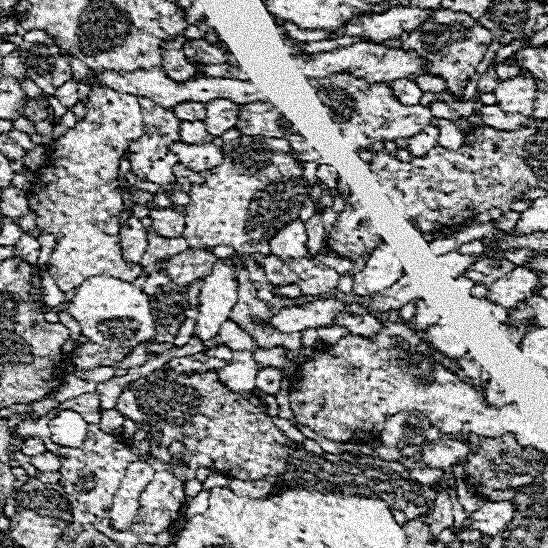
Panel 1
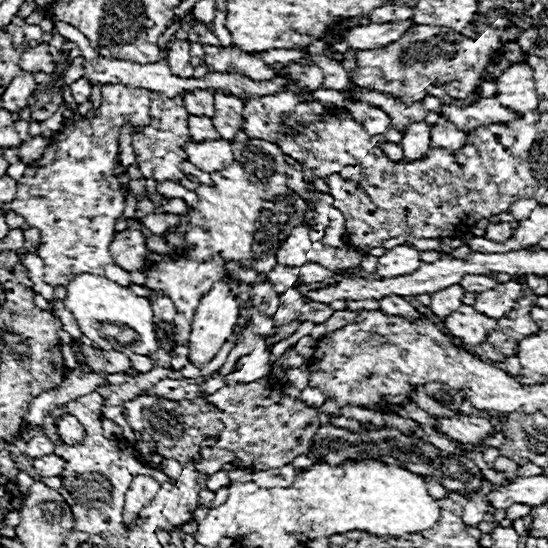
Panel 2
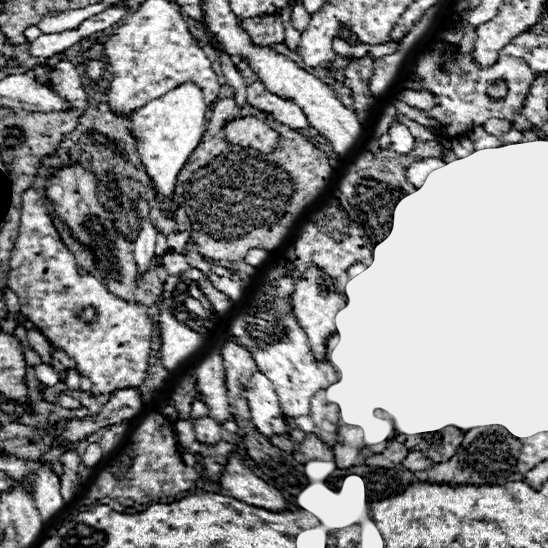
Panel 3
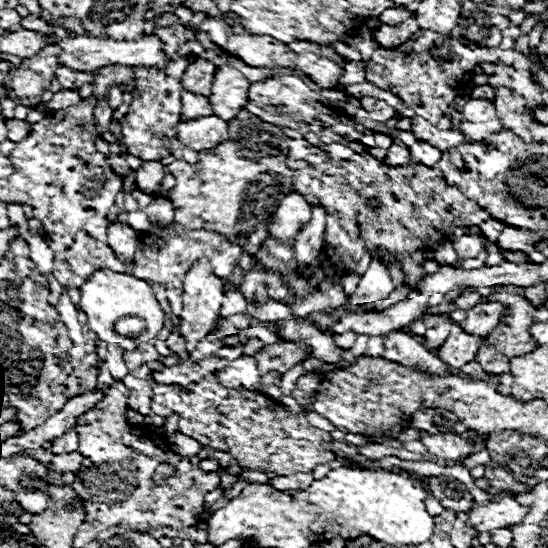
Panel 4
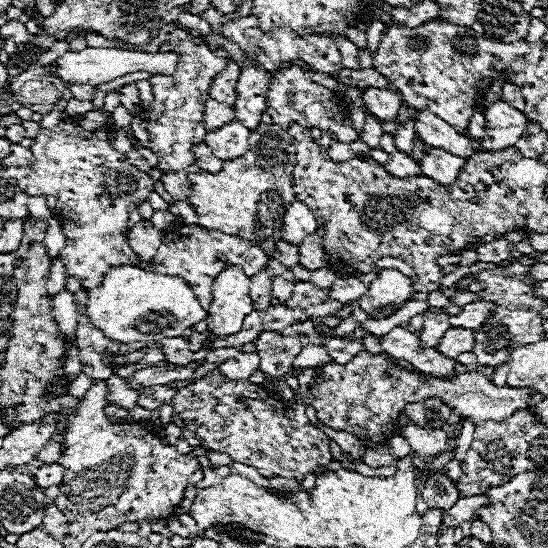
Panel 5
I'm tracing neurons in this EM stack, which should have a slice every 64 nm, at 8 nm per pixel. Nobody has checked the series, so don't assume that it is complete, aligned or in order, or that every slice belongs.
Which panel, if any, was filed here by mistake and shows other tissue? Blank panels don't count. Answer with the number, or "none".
3

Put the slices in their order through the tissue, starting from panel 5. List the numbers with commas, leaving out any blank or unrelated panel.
5, 4, 2, 1

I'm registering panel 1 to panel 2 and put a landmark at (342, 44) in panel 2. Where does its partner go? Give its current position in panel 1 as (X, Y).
(389, 23)

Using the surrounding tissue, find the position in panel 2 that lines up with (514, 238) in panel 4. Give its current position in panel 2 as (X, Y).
(543, 221)

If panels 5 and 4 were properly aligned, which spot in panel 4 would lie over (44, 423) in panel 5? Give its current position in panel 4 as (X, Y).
(70, 413)

